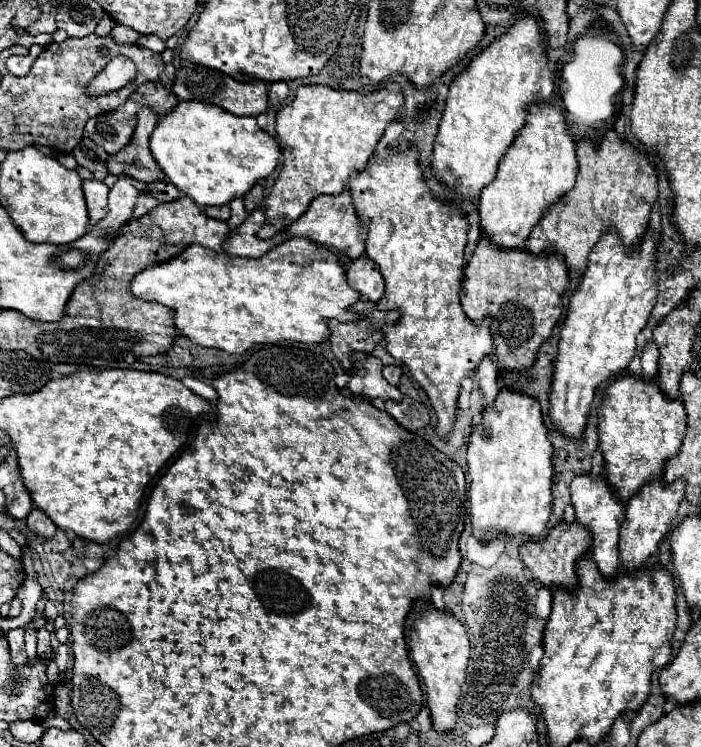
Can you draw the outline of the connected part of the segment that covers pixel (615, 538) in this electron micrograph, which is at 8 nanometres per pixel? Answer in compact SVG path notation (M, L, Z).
M581 475L571 481L571 501L575 507L575 521L589 529L593 545L591 545L591 559L597 563L601 575L605 579L613 579L617 569L619 569L619 529L623 523L623 513L625 505L613 497L607 481L603 477L593 479L591 475Z

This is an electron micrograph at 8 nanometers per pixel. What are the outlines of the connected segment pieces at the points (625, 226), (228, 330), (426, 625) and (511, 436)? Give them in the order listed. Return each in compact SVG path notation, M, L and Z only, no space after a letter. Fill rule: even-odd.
M607 131L601 141L583 139L577 143L579 173L575 187L549 207L545 217L533 227L527 249L533 255L559 253L571 273L587 269L587 255L599 243L599 237L615 229L625 251L633 253L639 239L647 233L651 203L657 199L657 175L647 157L633 145L621 141L615 131Z
M291 237L291 239L285 239L283 243L275 245L275 249L267 251L263 257L233 257L233 255L227 255L227 253L217 253L217 251L211 251L207 247L199 247L199 245L189 245L185 247L177 257L171 257L167 261L161 261L161 263L155 263L155 265L149 265L147 269L143 269L141 273L137 273L129 285L133 297L141 299L141 301L157 301L165 307L169 307L171 311L175 311L175 327L181 335L185 335L187 339L195 341L197 345L201 347L217 347L217 349L223 349L227 353L243 353L247 351L249 347L253 347L255 343L275 343L275 341L299 341L299 343L321 343L321 341L327 341L329 339L329 329L327 329L327 319L339 319L339 321L355 321L359 319L355 313L349 313L349 307L359 301L359 293L355 289L349 287L347 283L347 277L345 277L345 269L341 267L337 255L333 255L329 249L319 249L317 245L313 245L311 241L307 239L299 239L299 237Z
M429 605L411 625L409 635L411 659L427 687L427 703L431 709L431 719L437 731L451 731L455 727L455 707L461 695L461 685L465 683L465 667L469 659L469 637L459 619L447 609L435 609Z
M499 391L495 403L483 411L483 419L471 433L467 449L469 467L469 511L471 511L471 531L473 537L517 537L543 535L551 515L551 455L553 445L547 439L547 427L541 417L541 407L535 399L521 395L517 391Z

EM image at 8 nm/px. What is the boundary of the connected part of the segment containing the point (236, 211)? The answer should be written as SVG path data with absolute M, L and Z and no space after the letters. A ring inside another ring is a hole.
M233 199L229 203L229 207L231 207L231 219L227 223L229 223L231 229L235 229L237 225L241 225L245 221L247 211L245 211L245 205L243 205L243 199Z

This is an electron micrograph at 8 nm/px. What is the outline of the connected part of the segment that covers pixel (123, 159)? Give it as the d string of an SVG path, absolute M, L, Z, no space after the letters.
M143 107L137 113L137 127L135 127L135 135L129 141L129 145L121 149L117 155L107 157L109 175L129 173L131 177L143 183L165 179L163 171L159 169L159 165L155 163L149 151L149 135L153 133L153 127L157 121L159 121L159 115L155 115L153 109Z

